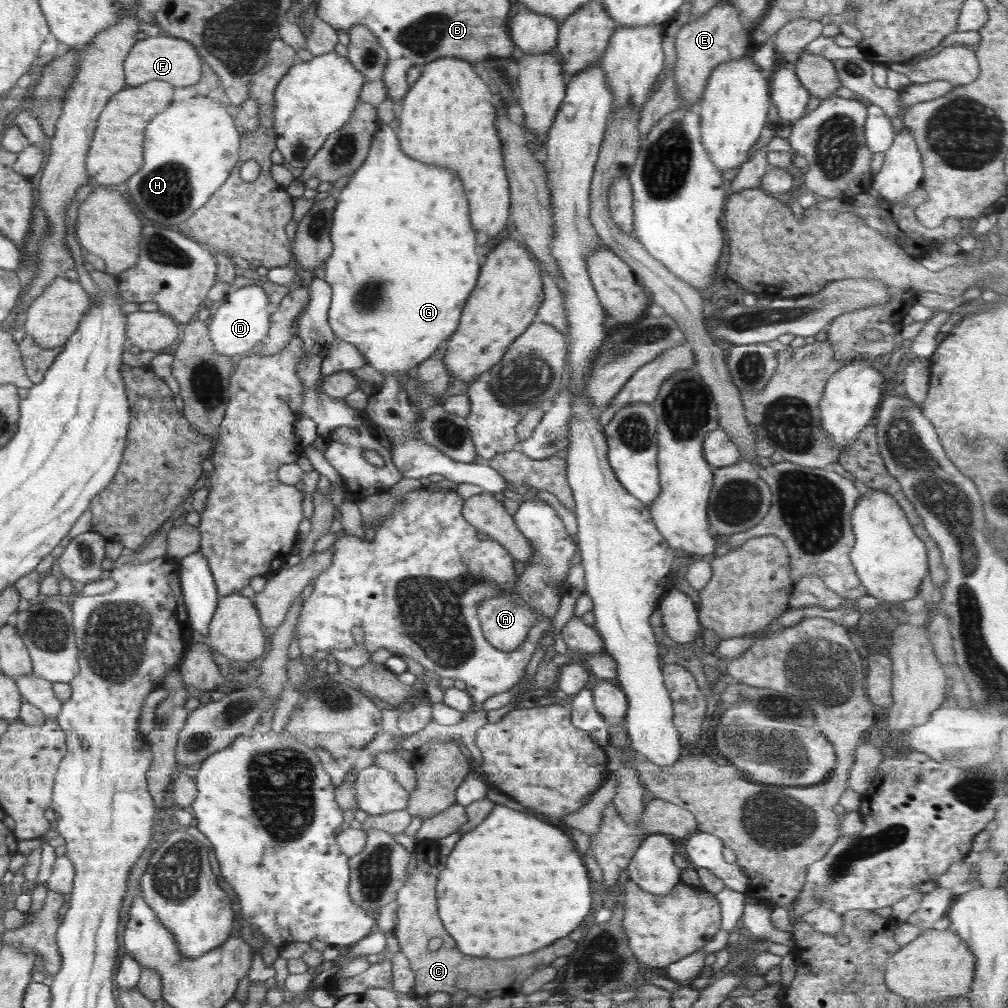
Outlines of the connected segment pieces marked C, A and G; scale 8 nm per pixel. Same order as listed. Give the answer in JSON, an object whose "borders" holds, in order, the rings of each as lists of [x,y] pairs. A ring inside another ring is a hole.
{"borders":[[[[424,839],[416,844],[415,852],[418,855],[419,868],[410,874],[404,874],[404,886],[398,890],[395,902],[398,902],[398,923],[392,932],[398,939],[401,952],[408,959],[410,968],[415,974],[415,985],[412,993],[415,996],[427,998],[436,992],[450,992],[453,995],[459,990],[469,991],[471,996],[479,999],[490,1000],[496,996],[514,996],[520,992],[522,982],[538,966],[549,966],[557,958],[566,957],[573,953],[578,946],[576,941],[570,938],[562,938],[554,942],[548,948],[542,948],[534,954],[510,958],[510,960],[490,960],[490,958],[472,958],[462,954],[456,948],[456,942],[446,934],[436,908],[436,882],[438,882],[438,870],[432,870],[439,863],[439,844],[434,839]],[[432,938],[442,938],[442,945],[436,951],[430,951],[428,942]]],[[[526,499],[513,516],[516,528],[534,547],[534,556],[526,565],[524,572],[517,577],[516,586],[510,594],[498,598],[486,598],[478,604],[480,629],[486,641],[494,648],[509,653],[518,648],[527,638],[530,627],[546,617],[553,619],[560,608],[563,594],[569,590],[568,571],[577,560],[577,542],[571,537],[568,528],[559,518],[559,514],[544,499]]],[[[382,123],[380,128],[378,128],[378,132],[375,132],[374,134],[366,160],[364,160],[360,165],[360,168],[352,174],[347,185],[340,192],[340,198],[337,200],[337,206],[331,225],[331,242],[333,249],[330,257],[325,260],[325,265],[321,274],[321,277],[331,286],[332,290],[327,320],[331,326],[335,339],[356,346],[358,352],[366,358],[366,364],[368,364],[370,368],[378,370],[378,372],[384,376],[384,380],[382,380],[380,384],[374,386],[373,393],[368,396],[368,405],[366,406],[365,411],[368,417],[370,417],[370,420],[374,421],[374,424],[378,426],[380,435],[383,438],[384,443],[388,446],[390,455],[392,455],[392,463],[396,465],[397,470],[403,478],[421,479],[429,477],[432,474],[439,474],[442,475],[444,479],[456,482],[457,485],[462,484],[462,482],[476,484],[476,486],[480,486],[480,488],[486,493],[502,492],[502,490],[506,490],[507,488],[514,490],[514,486],[509,484],[503,476],[496,472],[496,470],[493,470],[493,468],[490,468],[490,466],[487,466],[486,464],[458,462],[448,458],[448,456],[444,456],[440,450],[436,450],[436,447],[428,446],[428,442],[420,438],[420,430],[418,430],[418,426],[416,426],[418,418],[410,401],[408,401],[408,393],[406,393],[406,389],[404,389],[406,374],[408,374],[410,370],[416,370],[420,362],[428,360],[430,355],[434,354],[434,352],[440,348],[440,345],[450,338],[458,329],[460,317],[462,316],[462,309],[464,309],[464,305],[466,305],[466,299],[470,296],[471,290],[476,286],[481,267],[476,253],[476,232],[470,225],[467,200],[464,195],[464,186],[462,186],[462,182],[456,178],[456,174],[452,176],[450,170],[442,170],[442,166],[424,164],[424,162],[414,160],[414,158],[406,158],[406,154],[402,152],[402,148],[400,148],[398,141],[395,126]]]]}

